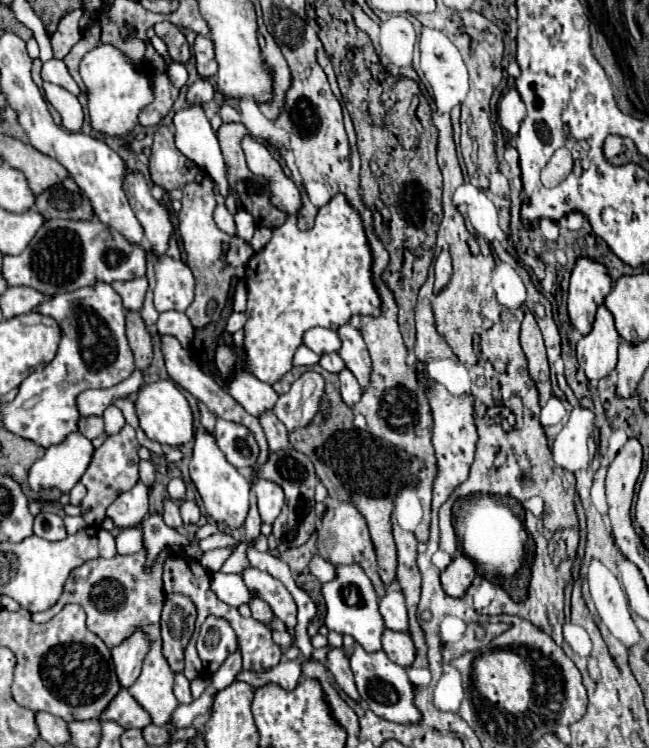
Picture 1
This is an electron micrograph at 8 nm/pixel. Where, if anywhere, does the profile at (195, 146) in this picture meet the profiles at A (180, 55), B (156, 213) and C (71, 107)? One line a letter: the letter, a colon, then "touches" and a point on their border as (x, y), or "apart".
A: apart
B: apart
C: apart

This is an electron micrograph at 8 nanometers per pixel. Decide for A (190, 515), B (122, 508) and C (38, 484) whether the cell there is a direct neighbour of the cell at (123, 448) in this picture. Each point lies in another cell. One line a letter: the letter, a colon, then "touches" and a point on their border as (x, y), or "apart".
A: apart
B: touches (119, 495)
C: touches (87, 466)

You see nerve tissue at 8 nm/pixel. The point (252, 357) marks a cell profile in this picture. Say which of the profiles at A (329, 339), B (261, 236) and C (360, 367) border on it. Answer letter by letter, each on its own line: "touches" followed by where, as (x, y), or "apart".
A: touches (313, 327)
B: touches (267, 242)
C: touches (342, 324)

